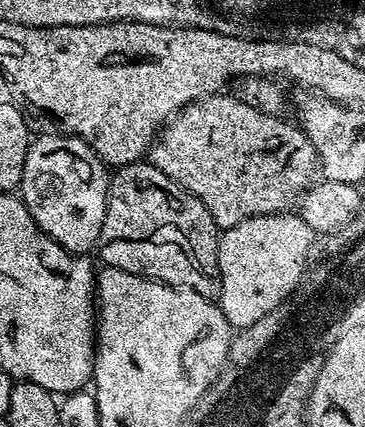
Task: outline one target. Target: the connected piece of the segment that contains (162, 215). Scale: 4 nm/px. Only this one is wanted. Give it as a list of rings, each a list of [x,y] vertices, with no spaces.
[[[147,160],[121,165],[108,186],[106,219],[102,223],[98,254],[110,269],[121,269],[178,289],[193,289],[209,299],[219,298],[220,239],[210,211],[174,179],[162,175]]]

